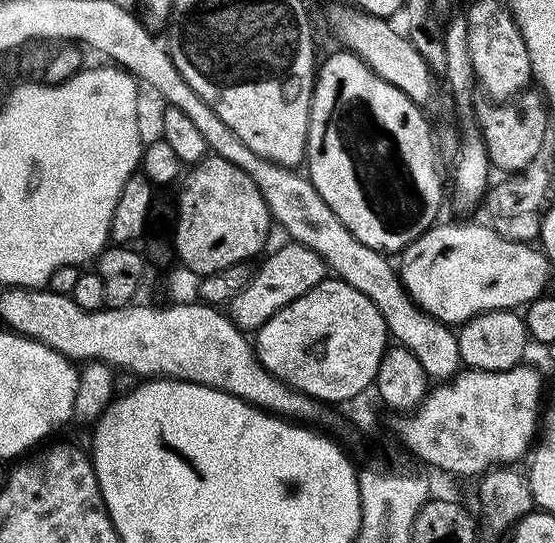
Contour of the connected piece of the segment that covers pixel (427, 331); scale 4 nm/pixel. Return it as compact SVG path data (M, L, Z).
M198 113L198 119L200 123L196 127L204 134L207 150L213 156L228 159L228 163L240 167L240 171L244 171L248 179L256 183L260 195L264 195L264 203L277 228L279 225L291 236L289 238L293 242L316 251L325 259L327 268L338 276L339 280L368 295L376 303L381 317L385 319L389 336L393 340L395 338L397 340L395 342L401 348L412 351L416 359L419 359L420 365L424 367L427 378L434 381L449 380L459 372L461 361L457 334L449 326L428 316L410 299L402 286L395 266L389 263L391 260L385 254L369 248L352 236L316 191L309 178L303 174L300 174L301 176L296 174L298 172L293 168L277 165L274 161L256 155L256 151L252 151L252 147L245 145L240 135L236 135L236 131L232 131L232 127L228 127L228 123L220 119L220 115Z

